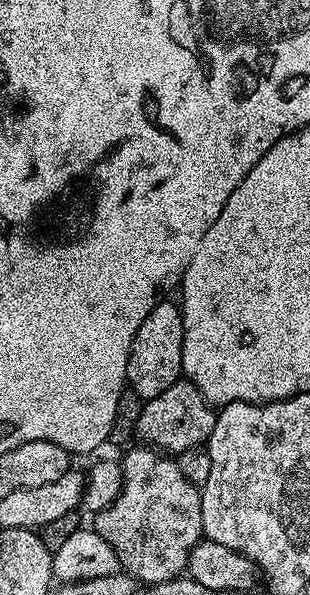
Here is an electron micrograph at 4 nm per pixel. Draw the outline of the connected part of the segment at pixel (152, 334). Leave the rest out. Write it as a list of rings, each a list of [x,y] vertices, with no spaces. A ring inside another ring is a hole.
[[[169,300],[159,301],[156,307],[152,307],[152,311],[148,311],[144,323],[140,323],[140,331],[136,331],[136,339],[132,339],[126,368],[126,383],[143,402],[160,395],[160,391],[168,391],[168,387],[172,387],[172,383],[176,383],[183,376],[182,310],[175,302],[173,305]]]

